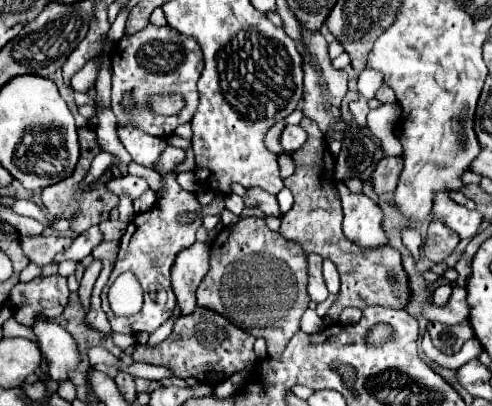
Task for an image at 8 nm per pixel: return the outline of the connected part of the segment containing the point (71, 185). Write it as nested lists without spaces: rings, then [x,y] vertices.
[[[82,126],[78,128],[78,136],[80,136],[80,148],[82,148],[82,154],[80,154],[80,160],[78,160],[78,166],[74,170],[74,174],[66,180],[62,180],[60,184],[54,184],[54,186],[48,186],[42,190],[42,204],[46,208],[46,212],[52,216],[52,218],[66,218],[70,220],[70,230],[74,234],[82,234],[84,230],[88,230],[92,224],[100,224],[104,220],[108,220],[110,212],[116,208],[118,204],[118,196],[114,196],[106,184],[96,184],[94,188],[88,184],[84,188],[80,188],[84,176],[88,174],[90,166],[92,166],[92,160],[94,156],[100,152],[100,144],[98,144],[98,138],[96,138],[96,130],[94,128],[88,128],[88,126]]]

